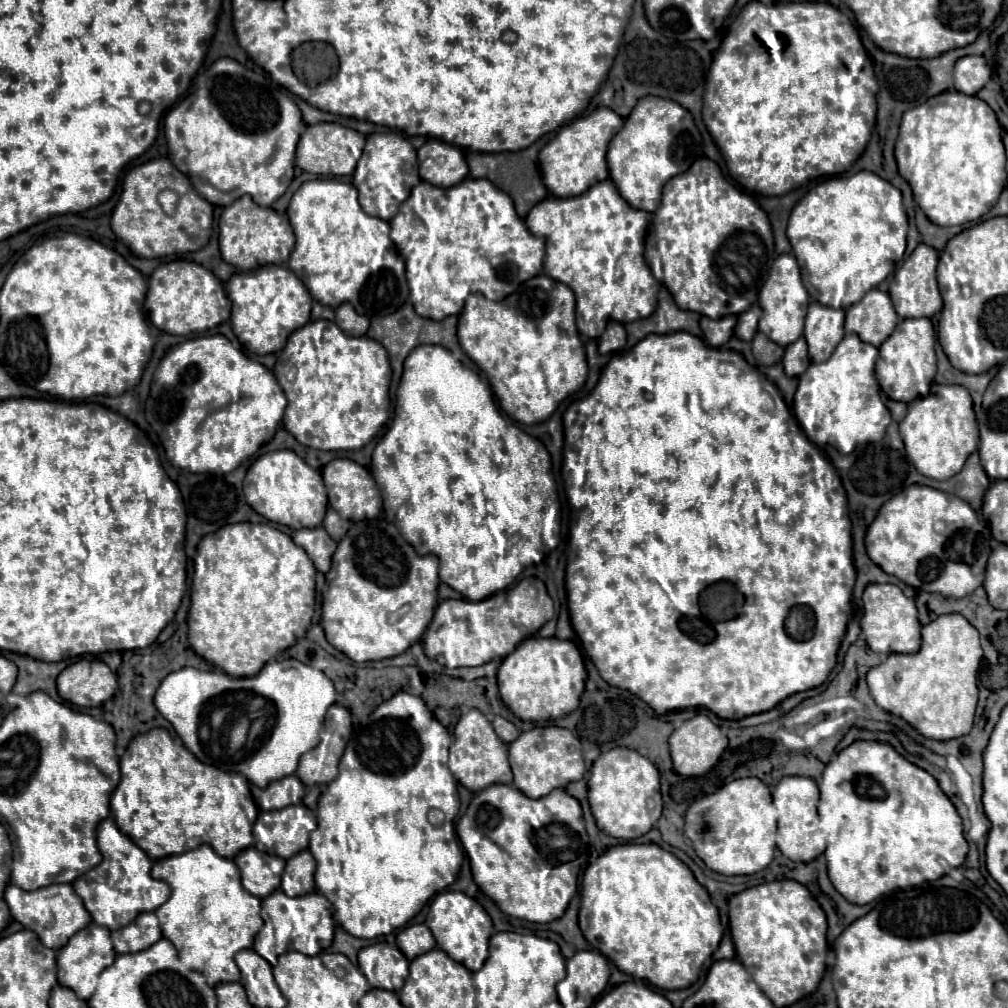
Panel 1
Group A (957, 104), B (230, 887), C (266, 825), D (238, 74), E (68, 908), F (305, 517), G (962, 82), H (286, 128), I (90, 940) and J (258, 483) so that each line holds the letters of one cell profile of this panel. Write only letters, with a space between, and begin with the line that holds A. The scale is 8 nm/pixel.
A
B
C
D H
E
F J
G
I

